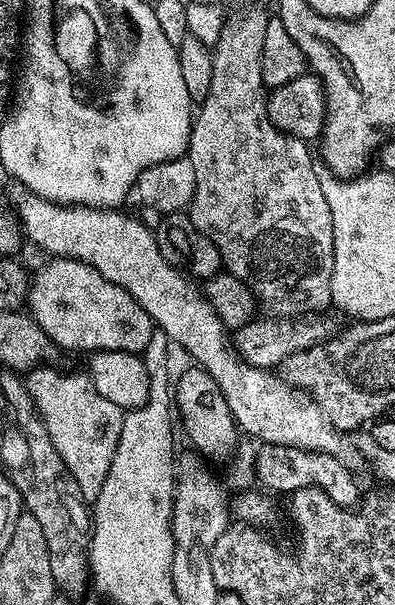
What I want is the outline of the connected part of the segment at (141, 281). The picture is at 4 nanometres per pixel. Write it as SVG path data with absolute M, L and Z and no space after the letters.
M22 195L16 205L16 220L24 234L38 249L43 249L51 258L70 257L91 265L109 283L122 287L132 299L147 312L155 326L162 328L175 346L178 345L191 357L193 364L203 369L220 387L224 399L234 416L234 424L247 438L268 445L287 445L301 449L315 449L318 453L341 454L343 434L331 425L313 397L294 388L277 372L257 369L239 357L234 350L225 323L218 318L212 303L208 303L203 290L198 289L193 280L182 270L170 265L164 255L160 255L158 240L154 238L151 226L137 221L134 217L118 209L89 209L83 205L57 205L55 201L45 201L43 197Z

